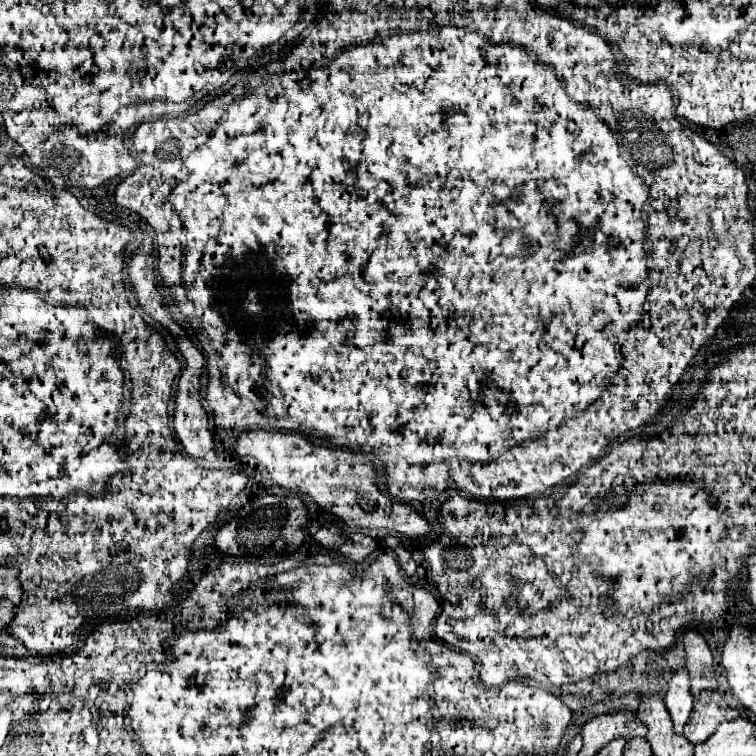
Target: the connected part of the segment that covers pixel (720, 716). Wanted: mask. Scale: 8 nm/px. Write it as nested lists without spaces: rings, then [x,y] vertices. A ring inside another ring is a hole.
[[[702,690],[700,698],[694,702],[690,722],[684,730],[684,738],[690,744],[706,742],[724,720],[734,720],[738,716],[740,712],[730,708],[716,690]]]

